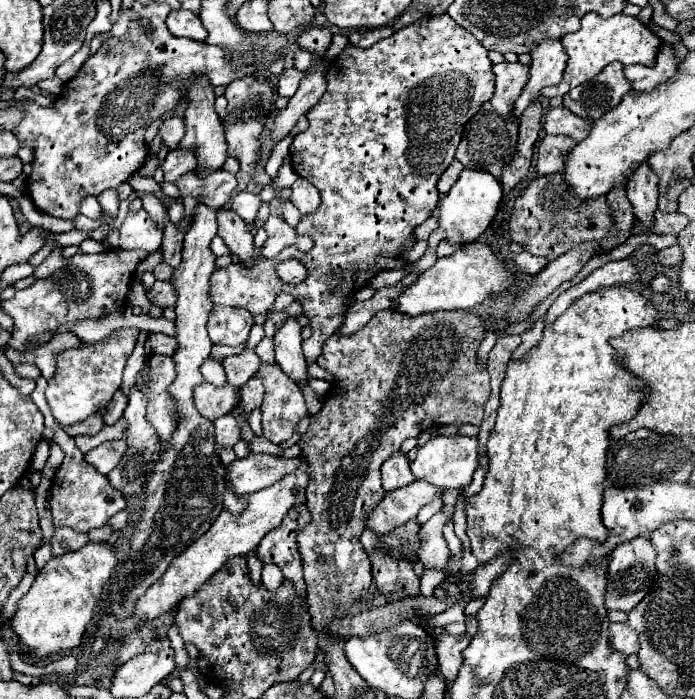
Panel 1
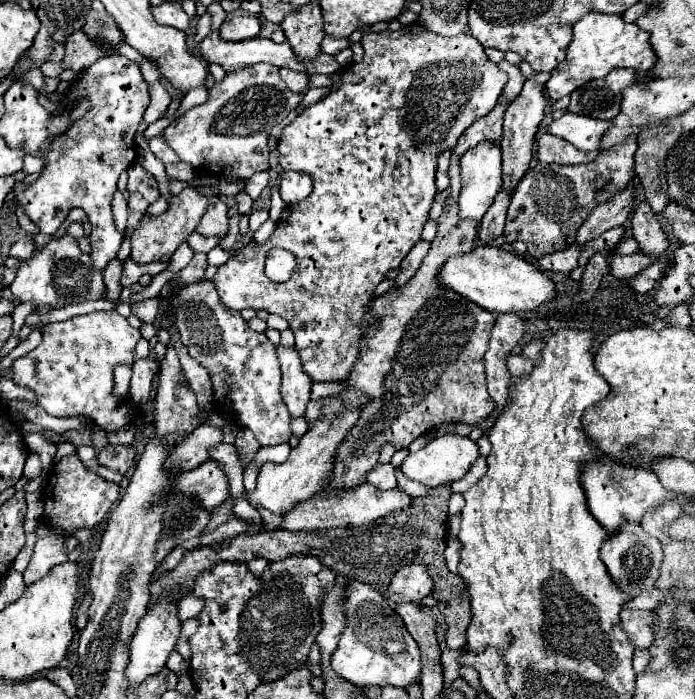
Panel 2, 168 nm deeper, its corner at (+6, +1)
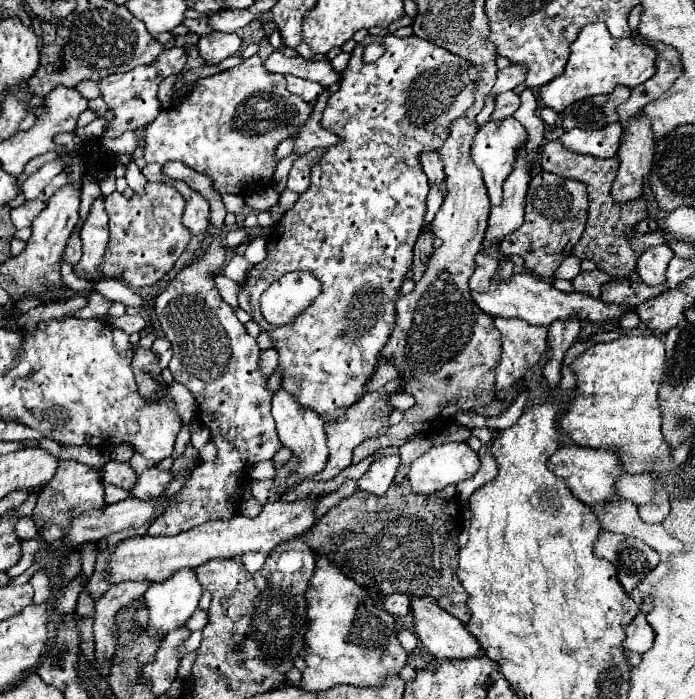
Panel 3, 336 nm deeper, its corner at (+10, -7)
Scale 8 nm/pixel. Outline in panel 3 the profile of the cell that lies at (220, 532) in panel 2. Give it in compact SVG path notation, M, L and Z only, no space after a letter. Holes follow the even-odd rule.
M306 495L302 499L296 499L292 503L286 503L282 499L274 503L266 503L260 511L258 517L244 517L244 515L234 515L230 521L208 521L200 527L194 527L190 531L166 537L166 535L144 535L144 537L132 537L126 541L120 541L116 551L112 553L110 559L110 583L120 583L120 581L166 581L170 579L176 571L180 569L194 569L210 559L220 559L220 557L238 557L248 551L262 551L270 553L274 547L280 543L302 535L308 531L314 521L314 509L318 503L318 497L322 495Z

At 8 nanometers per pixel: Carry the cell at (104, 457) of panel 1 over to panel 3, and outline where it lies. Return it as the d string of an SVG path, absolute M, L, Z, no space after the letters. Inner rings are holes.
M108 461L104 465L104 483L130 489L136 483L136 473L130 467L130 463L118 463L118 461Z

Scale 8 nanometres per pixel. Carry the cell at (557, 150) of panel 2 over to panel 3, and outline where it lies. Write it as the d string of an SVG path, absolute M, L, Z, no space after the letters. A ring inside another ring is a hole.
M550 141L542 147L540 151L540 165L544 171L562 175L562 177L570 177L570 179L578 179L582 183L586 183L588 187L588 199L590 199L590 207L588 207L588 221L586 221L586 229L582 233L580 243L574 247L574 255L580 259L590 259L598 265L598 269L612 273L612 275L628 275L630 271L634 271L636 259L638 255L652 245L662 245L666 243L666 237L662 231L650 231L646 235L638 235L634 239L628 239L628 233L634 229L634 225L642 219L646 219L646 201L634 199L630 203L624 205L614 205L612 197L610 197L610 187L612 181L618 173L618 159L610 157L610 159L594 159L590 155L578 155L572 151L566 151L560 141Z

